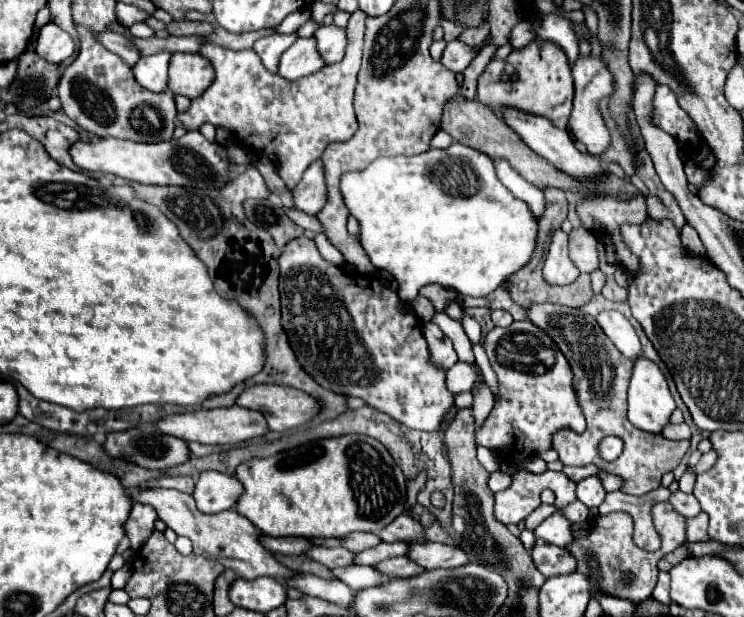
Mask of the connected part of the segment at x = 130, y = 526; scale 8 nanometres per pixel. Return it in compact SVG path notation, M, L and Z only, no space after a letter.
M139 503L133 505L129 519L125 523L133 551L137 551L147 541L147 537L151 537L155 529L155 521L157 521L157 513L155 509L151 509L151 505L139 505Z

